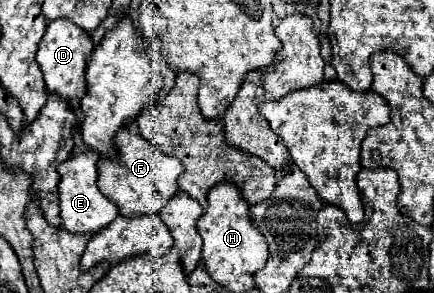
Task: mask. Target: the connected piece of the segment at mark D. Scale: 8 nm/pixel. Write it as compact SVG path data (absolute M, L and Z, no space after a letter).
M58 18L58 22L50 22L44 38L40 40L38 52L36 52L36 62L42 70L44 84L48 92L54 92L66 100L80 98L86 92L86 60L92 54L94 44L90 36L84 30L78 30L72 22L66 22Z

